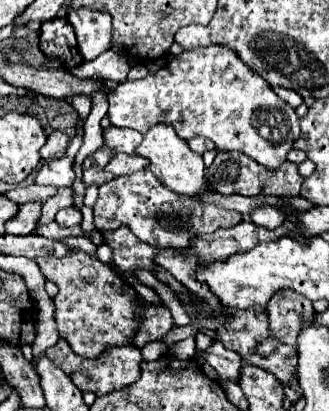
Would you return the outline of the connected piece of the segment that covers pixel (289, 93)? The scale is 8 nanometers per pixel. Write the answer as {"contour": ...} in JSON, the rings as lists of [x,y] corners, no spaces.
{"contour":[[[274,87],[274,93],[276,93],[280,99],[284,99],[288,105],[292,105],[292,107],[298,107],[298,105],[302,103],[302,97],[300,97],[296,91],[292,91],[292,89]]]}

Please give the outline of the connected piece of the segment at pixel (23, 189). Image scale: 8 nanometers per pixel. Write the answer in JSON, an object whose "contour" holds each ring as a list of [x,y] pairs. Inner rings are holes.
{"contour":[[[18,185],[12,191],[8,191],[6,197],[10,197],[14,203],[24,203],[24,201],[46,201],[48,197],[52,197],[52,193],[56,193],[56,189],[48,189],[42,185]]]}

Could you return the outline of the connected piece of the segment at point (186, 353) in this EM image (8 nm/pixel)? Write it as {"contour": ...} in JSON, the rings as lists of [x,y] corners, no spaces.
{"contour":[[[188,337],[188,339],[180,341],[180,343],[176,343],[170,349],[170,353],[174,357],[178,357],[178,359],[192,359],[196,355],[196,337]]]}

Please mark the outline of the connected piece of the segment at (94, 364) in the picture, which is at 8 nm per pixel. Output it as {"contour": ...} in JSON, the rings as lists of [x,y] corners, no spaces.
{"contour":[[[58,341],[56,347],[50,347],[50,355],[48,359],[52,363],[58,363],[62,371],[66,371],[66,375],[74,381],[74,385],[80,391],[92,391],[96,395],[108,393],[112,389],[120,389],[124,385],[130,385],[132,381],[136,381],[140,377],[140,363],[142,363],[142,353],[138,347],[120,347],[120,349],[110,349],[110,353],[106,353],[104,357],[100,357],[100,361],[84,361],[84,357],[76,357],[76,353],[72,353],[68,349],[68,345],[64,345],[64,341]]]}

